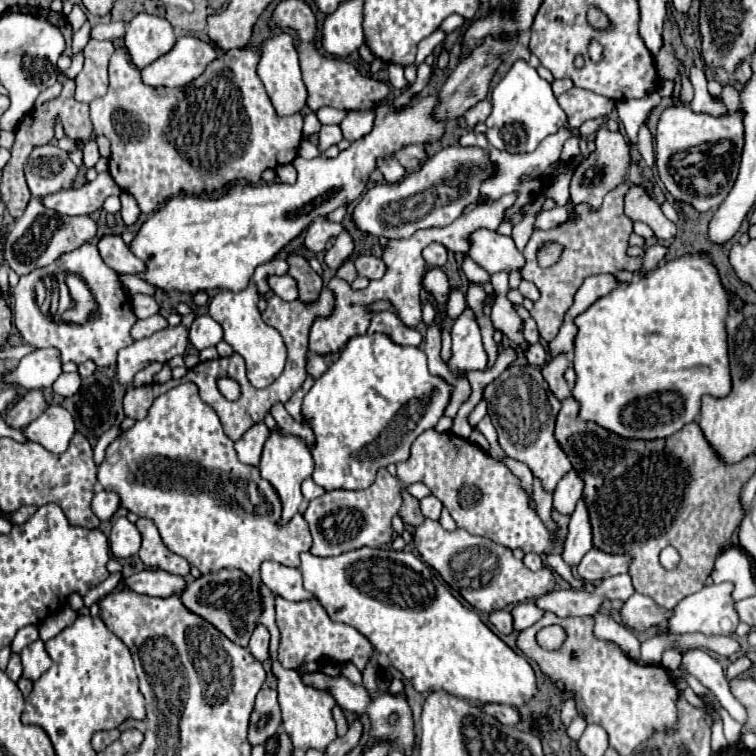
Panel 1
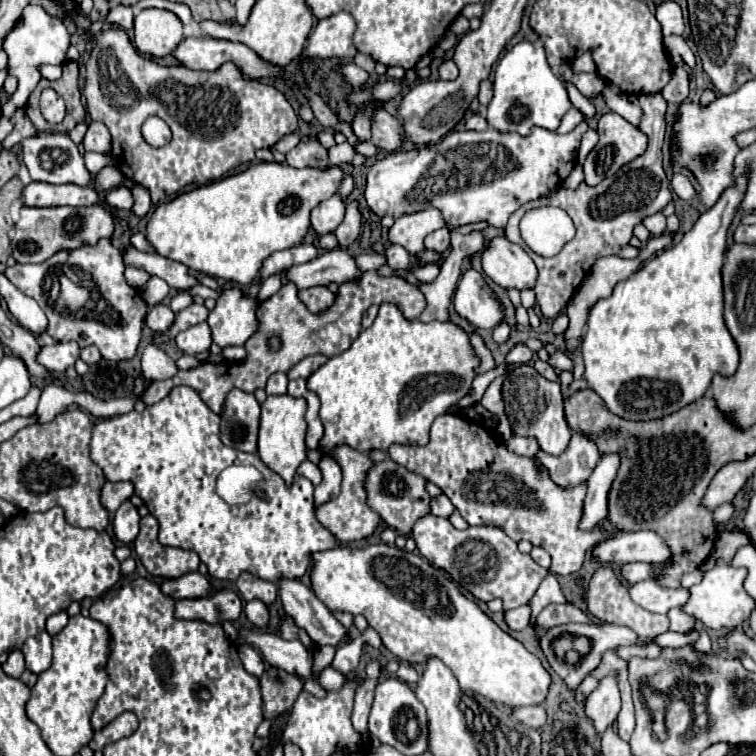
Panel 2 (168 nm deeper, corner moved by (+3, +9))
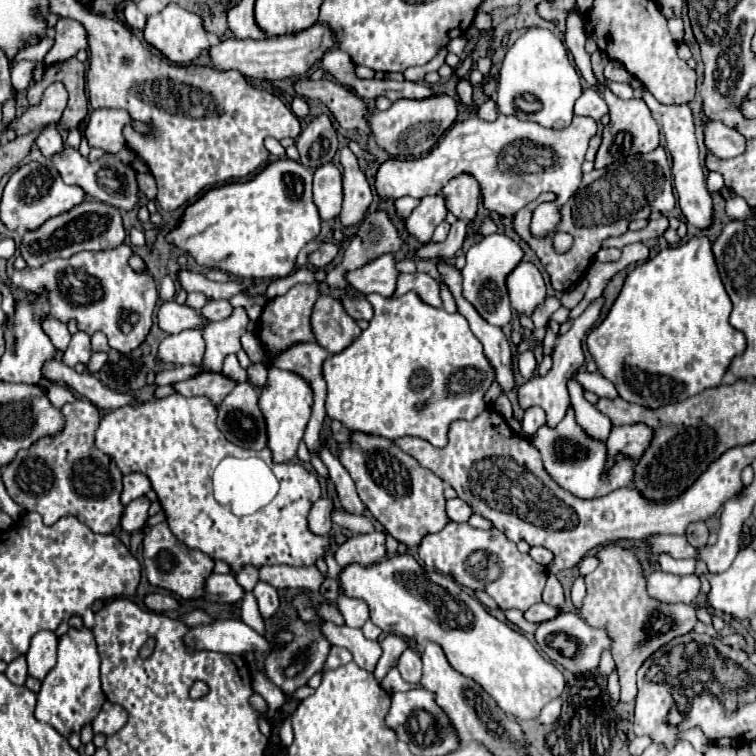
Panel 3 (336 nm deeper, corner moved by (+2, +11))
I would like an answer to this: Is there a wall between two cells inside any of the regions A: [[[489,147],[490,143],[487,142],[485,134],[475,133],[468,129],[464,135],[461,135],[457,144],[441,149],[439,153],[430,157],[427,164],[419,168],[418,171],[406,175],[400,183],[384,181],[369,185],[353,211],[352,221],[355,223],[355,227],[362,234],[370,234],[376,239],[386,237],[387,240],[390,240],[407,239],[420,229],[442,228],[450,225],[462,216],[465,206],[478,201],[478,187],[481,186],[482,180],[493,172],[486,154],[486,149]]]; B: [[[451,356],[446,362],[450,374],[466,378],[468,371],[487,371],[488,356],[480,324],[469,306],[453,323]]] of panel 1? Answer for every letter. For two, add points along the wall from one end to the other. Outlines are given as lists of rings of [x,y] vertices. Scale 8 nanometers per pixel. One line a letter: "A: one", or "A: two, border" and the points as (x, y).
A: two, border (457, 143), (463, 146), (478, 146), (485, 150)
B: one

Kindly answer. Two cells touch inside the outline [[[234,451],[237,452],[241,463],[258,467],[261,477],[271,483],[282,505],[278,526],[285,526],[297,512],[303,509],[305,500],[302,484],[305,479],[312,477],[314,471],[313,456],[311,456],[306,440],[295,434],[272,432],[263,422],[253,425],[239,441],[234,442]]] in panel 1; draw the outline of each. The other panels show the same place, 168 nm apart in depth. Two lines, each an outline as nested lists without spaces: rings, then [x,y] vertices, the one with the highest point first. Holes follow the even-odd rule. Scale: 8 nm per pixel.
[[[265,422],[253,425],[245,435],[234,442],[234,451],[241,463],[252,467],[258,467],[261,462],[262,451],[268,441],[271,430],[267,428]]]
[[[271,432],[268,441],[263,447],[258,468],[261,477],[271,483],[280,499],[282,511],[279,516],[278,526],[285,526],[305,505],[302,484],[305,479],[312,477],[314,471],[313,456],[311,456],[308,443],[304,438],[300,438],[300,436],[295,434]]]

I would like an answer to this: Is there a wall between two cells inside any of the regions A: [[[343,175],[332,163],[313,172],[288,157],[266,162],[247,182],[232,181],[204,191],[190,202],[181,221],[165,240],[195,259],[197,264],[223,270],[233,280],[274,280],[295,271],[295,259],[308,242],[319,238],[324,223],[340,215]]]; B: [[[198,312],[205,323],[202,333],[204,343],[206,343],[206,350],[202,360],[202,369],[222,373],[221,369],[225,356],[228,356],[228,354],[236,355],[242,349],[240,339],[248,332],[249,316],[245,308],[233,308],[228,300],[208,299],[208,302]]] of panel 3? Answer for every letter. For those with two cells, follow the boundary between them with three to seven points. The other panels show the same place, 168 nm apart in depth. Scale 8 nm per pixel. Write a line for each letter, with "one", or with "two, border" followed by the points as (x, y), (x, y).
A: two, border (313, 172), (311, 175), (311, 199), (317, 214), (324, 222)
B: two, border (234, 308), (227, 317), (209, 321), (205, 324)

